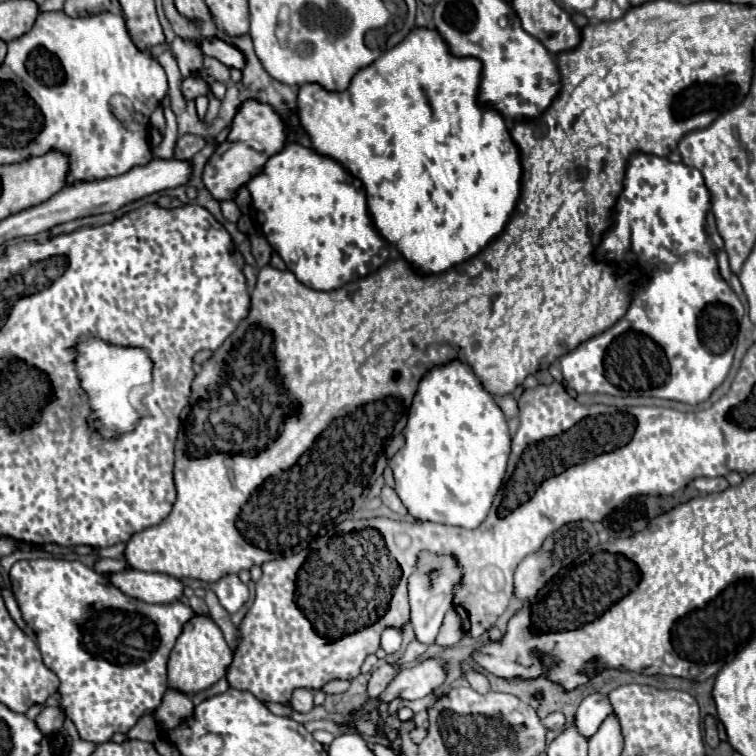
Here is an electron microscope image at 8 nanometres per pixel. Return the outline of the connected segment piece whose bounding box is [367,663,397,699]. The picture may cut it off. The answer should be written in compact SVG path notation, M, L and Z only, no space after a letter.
M383 663L381 667L377 667L371 675L371 681L369 681L369 687L367 687L367 695L371 699L375 699L391 681L393 677L397 675L397 667L393 663Z

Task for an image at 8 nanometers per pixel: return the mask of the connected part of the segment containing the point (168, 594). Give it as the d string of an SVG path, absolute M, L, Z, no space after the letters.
M119 571L111 575L113 585L117 585L125 595L137 597L145 603L167 605L183 597L185 585L165 573L143 573L143 571Z

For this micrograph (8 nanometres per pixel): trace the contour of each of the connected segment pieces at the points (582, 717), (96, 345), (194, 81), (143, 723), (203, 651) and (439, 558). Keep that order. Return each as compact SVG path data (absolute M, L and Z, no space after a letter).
M593 693L593 695L587 695L577 713L575 713L575 725L577 725L577 731L589 739L597 733L597 729L601 727L601 723L605 721L605 717L609 717L613 713L609 701L607 701L607 695L601 695L601 693Z
M83 337L81 341L77 341L75 345L75 369L79 375L79 385L81 389L87 393L89 399L89 427L93 429L93 433L101 439L113 439L119 437L121 433L131 433L137 427L137 421L144 414L143 388L149 387L153 381L153 361L149 361L149 353L145 353L145 349L137 349L137 347L123 347L123 345L109 345L107 341L101 341L99 337Z
M186 77L181 82L181 90L184 96L191 96L193 93L203 93L205 95L208 91L208 84L199 77Z
M147 715L143 717L129 733L127 733L129 739L139 739L139 741L149 741L153 743L157 739L157 729L155 729L155 723L153 723L153 715Z
M197 615L183 627L183 633L179 635L173 653L169 657L169 689L181 689L181 693L189 695L209 689L221 677L227 675L231 661L233 661L233 651L225 643L221 629L211 619Z
M421 553L421 557L417 557L417 569L411 573L407 581L407 591L409 591L409 607L411 607L409 621L415 629L415 637L419 643L435 641L443 625L445 613L453 609L453 593L457 585L461 585L461 569L453 555Z

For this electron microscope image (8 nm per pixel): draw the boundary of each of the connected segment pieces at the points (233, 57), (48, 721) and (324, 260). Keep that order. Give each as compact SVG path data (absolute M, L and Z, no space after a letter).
M211 37L211 39L203 39L199 43L199 49L203 51L203 55L207 57L215 57L219 59L221 63L225 63L227 67L235 67L235 69L241 69L245 65L243 61L243 55L229 43L217 39L217 37Z
M45 707L35 721L37 721L37 725L39 725L39 729L43 733L49 733L49 731L61 729L63 719L65 719L65 715L63 715L63 711L59 707Z
M287 143L279 153L269 157L263 171L247 183L253 199L253 207L261 221L261 231L265 233L273 251L285 261L287 269L311 289L331 291L343 287L349 281L361 279L367 273L377 271L389 259L389 243L377 233L373 221L369 219L365 189L359 179L351 177L337 161L315 153L299 143Z

